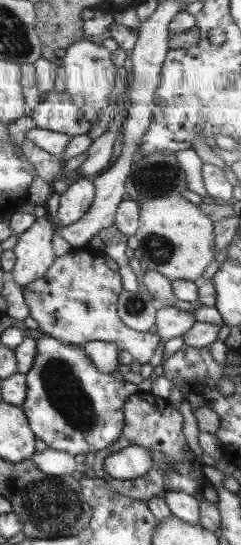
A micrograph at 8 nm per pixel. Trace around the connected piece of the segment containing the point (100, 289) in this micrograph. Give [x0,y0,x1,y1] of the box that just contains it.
[21,250,159,365]

